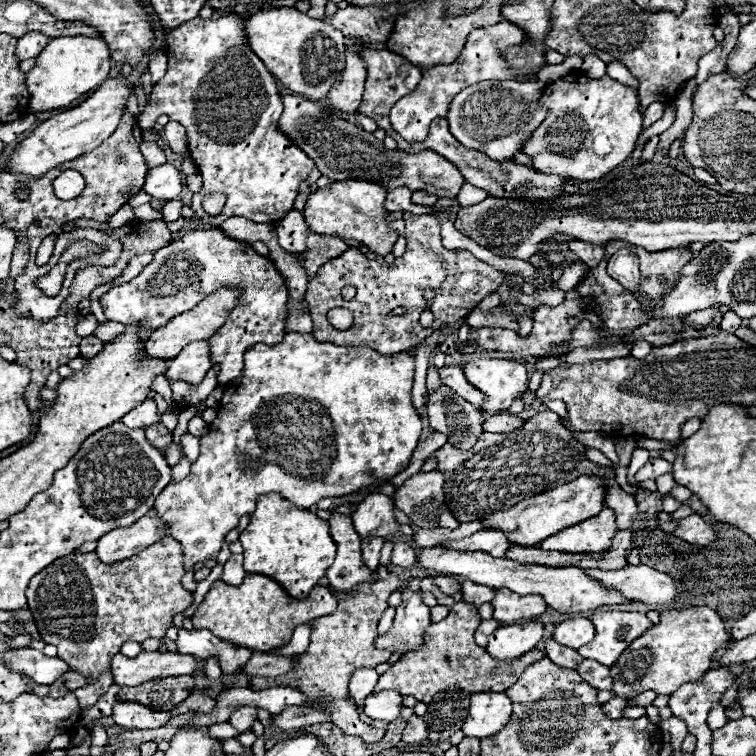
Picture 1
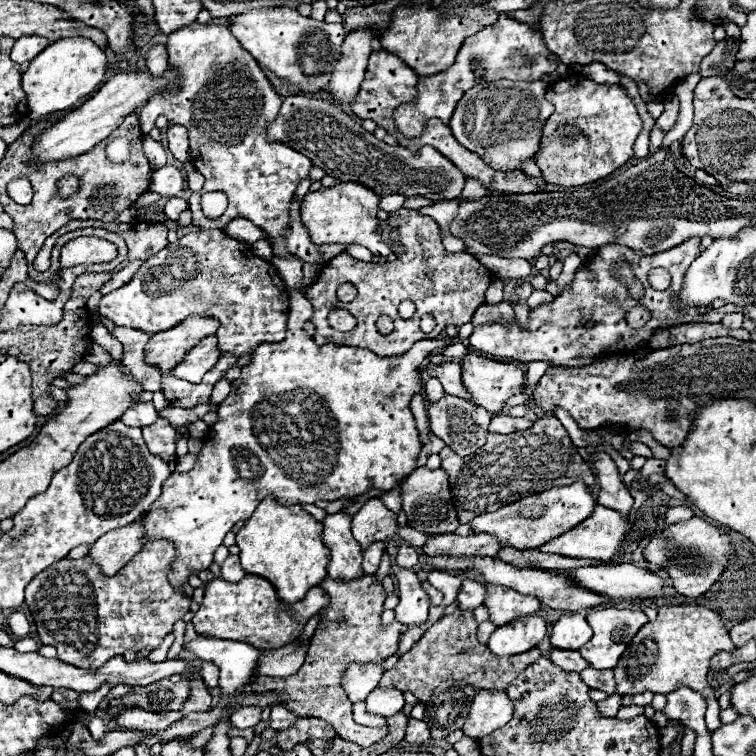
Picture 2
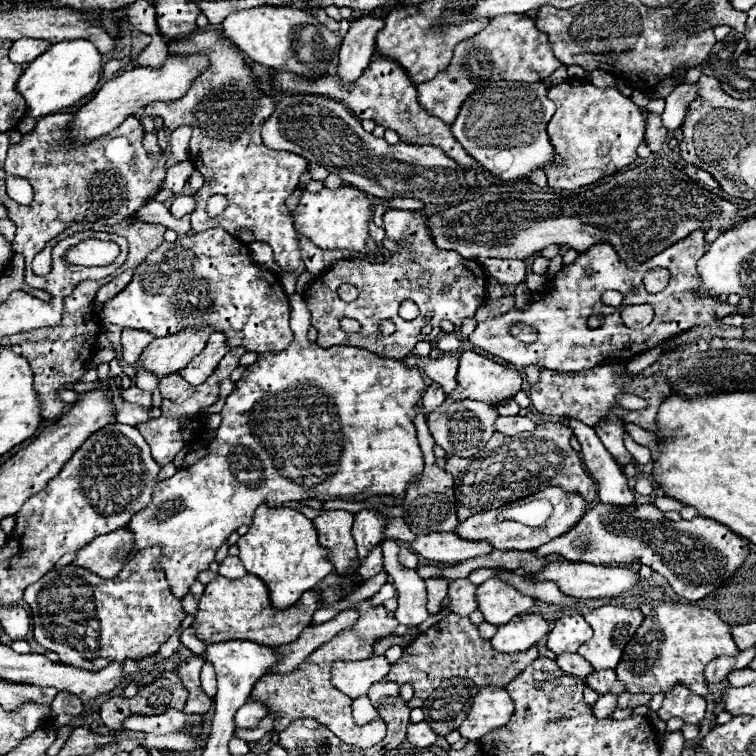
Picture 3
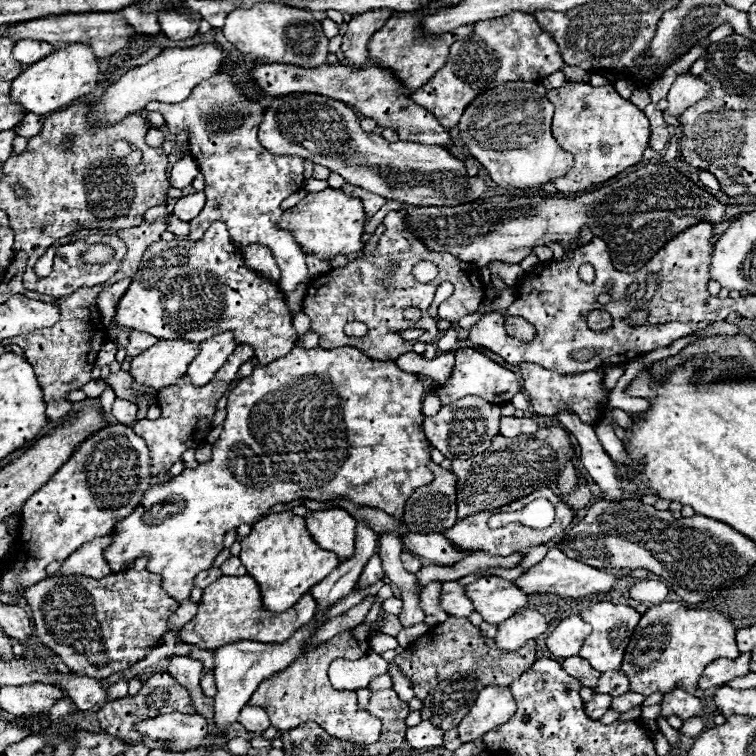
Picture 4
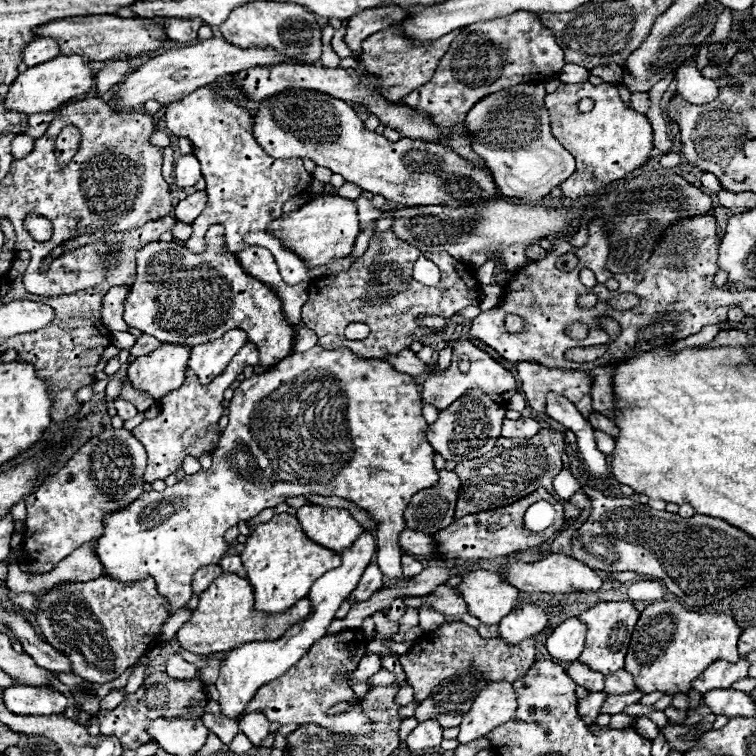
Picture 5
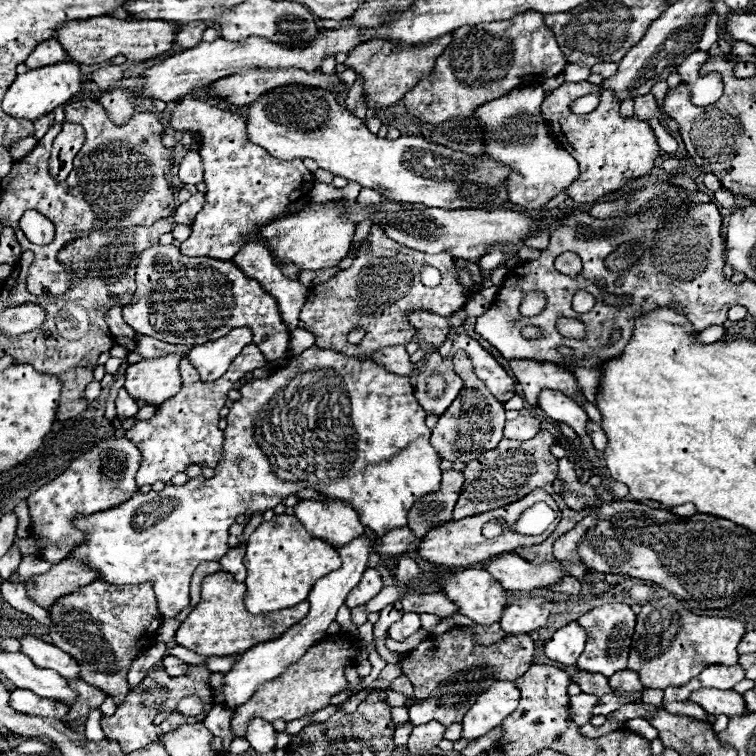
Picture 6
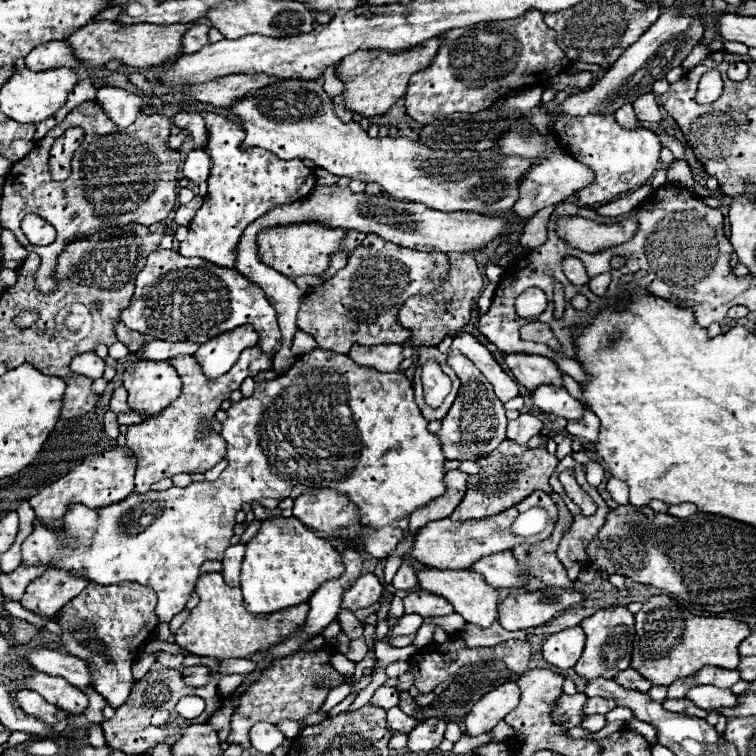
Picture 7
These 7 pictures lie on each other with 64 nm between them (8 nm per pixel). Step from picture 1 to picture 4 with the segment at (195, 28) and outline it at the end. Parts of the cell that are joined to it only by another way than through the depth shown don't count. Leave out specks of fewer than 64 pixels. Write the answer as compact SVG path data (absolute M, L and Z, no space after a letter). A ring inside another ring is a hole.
M230 64L222 66L222 70L206 82L200 82L180 104L146 104L146 110L160 112L172 134L190 130L190 156L198 162L198 168L206 178L206 204L190 222L192 230L188 238L198 240L212 222L224 222L238 248L264 244L272 250L282 270L280 288L286 294L294 292L300 282L310 278L304 262L306 254L294 242L292 232L278 228L282 200L304 184L304 160L298 156L274 156L260 146L256 128L260 126L266 108L258 100L250 100L242 94L240 86L234 82Z

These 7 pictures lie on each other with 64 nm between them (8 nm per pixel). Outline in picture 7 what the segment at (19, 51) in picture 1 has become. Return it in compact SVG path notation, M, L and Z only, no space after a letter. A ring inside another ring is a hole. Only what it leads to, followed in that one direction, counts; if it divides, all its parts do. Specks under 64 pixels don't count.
M46 42L36 46L28 56L26 56L26 68L38 72L38 70L50 70L50 68L60 68L60 66L72 66L76 68L80 62L74 58L70 46L66 42Z

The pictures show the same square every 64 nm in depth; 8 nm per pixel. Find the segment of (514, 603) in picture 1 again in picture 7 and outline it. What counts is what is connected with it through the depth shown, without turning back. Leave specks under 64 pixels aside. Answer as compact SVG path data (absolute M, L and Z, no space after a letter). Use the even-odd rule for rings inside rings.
M430 568L424 572L418 572L418 580L420 580L420 586L426 588L428 592L444 596L466 622L472 622L472 624L486 628L498 618L498 604L500 604L498 590L492 588L490 584L486 584L482 574L478 574L474 570L436 570L436 568Z

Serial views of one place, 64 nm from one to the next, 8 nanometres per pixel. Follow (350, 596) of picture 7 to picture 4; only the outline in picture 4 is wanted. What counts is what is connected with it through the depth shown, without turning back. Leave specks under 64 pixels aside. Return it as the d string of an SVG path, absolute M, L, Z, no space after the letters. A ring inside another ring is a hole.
M376 552L376 554L366 562L366 566L364 566L362 574L360 574L360 580L358 580L356 590L362 590L362 588L366 588L366 586L370 586L370 584L376 584L380 578L384 578L384 574L382 574L382 560L380 560L380 554Z

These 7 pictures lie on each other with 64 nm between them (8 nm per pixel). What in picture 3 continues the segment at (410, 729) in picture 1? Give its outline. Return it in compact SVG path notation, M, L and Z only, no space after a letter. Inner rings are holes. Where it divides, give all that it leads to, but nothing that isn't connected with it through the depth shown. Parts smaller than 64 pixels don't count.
M418 722L418 724L410 724L410 726L408 726L406 740L408 740L410 744L414 744L416 748L432 746L436 738L438 738L438 736L432 732L432 728L428 726L428 722Z

